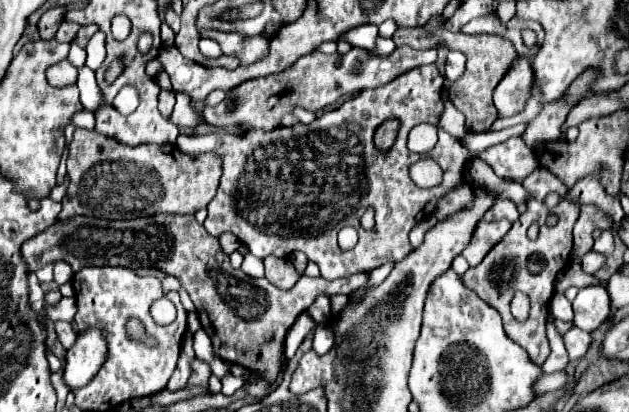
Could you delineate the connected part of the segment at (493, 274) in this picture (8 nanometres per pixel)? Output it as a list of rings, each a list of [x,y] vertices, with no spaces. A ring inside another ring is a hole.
[[[539,167],[535,169],[525,181],[523,187],[531,193],[531,199],[527,203],[527,213],[523,213],[513,227],[509,229],[509,233],[485,255],[485,259],[477,265],[471,267],[465,275],[463,275],[463,283],[475,291],[485,303],[489,303],[491,307],[495,307],[501,317],[503,317],[503,327],[509,339],[513,339],[515,343],[519,343],[531,357],[531,361],[535,365],[543,365],[543,361],[549,355],[549,341],[545,337],[545,319],[547,319],[547,303],[553,295],[553,281],[557,277],[557,273],[567,267],[571,263],[571,249],[573,249],[573,225],[579,217],[579,203],[577,201],[569,201],[567,193],[569,189],[563,185],[563,181],[559,177],[555,177],[551,171]],[[547,193],[559,193],[563,197],[563,201],[555,207],[555,209],[547,209],[545,207],[545,195]],[[549,213],[555,213],[559,217],[555,227],[547,227],[545,219]],[[537,219],[539,225],[539,239],[537,241],[529,241],[527,239],[527,229],[531,227],[531,223]],[[531,263],[541,263],[541,269],[535,273],[529,269]],[[517,291],[529,295],[531,299],[531,315],[525,323],[517,323],[509,311],[509,303],[511,303],[511,295],[515,295]]]

